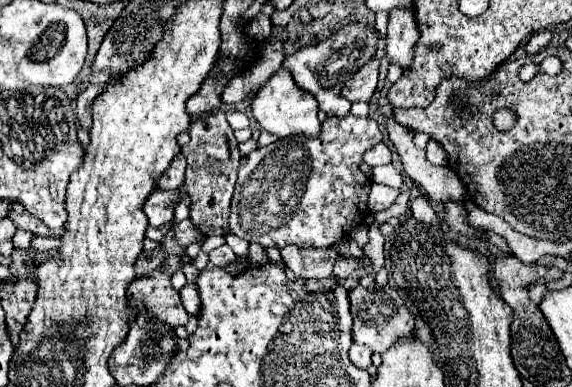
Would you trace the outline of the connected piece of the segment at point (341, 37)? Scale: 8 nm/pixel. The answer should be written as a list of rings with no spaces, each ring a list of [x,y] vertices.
[[[357,23],[357,25],[345,25],[339,31],[335,31],[329,39],[319,41],[315,45],[307,45],[299,49],[297,53],[289,55],[285,59],[285,67],[291,69],[295,83],[299,83],[305,91],[317,97],[319,109],[333,115],[347,115],[351,109],[351,103],[341,97],[341,89],[345,87],[347,79],[357,73],[367,61],[373,59],[379,45],[379,33],[375,27]]]

